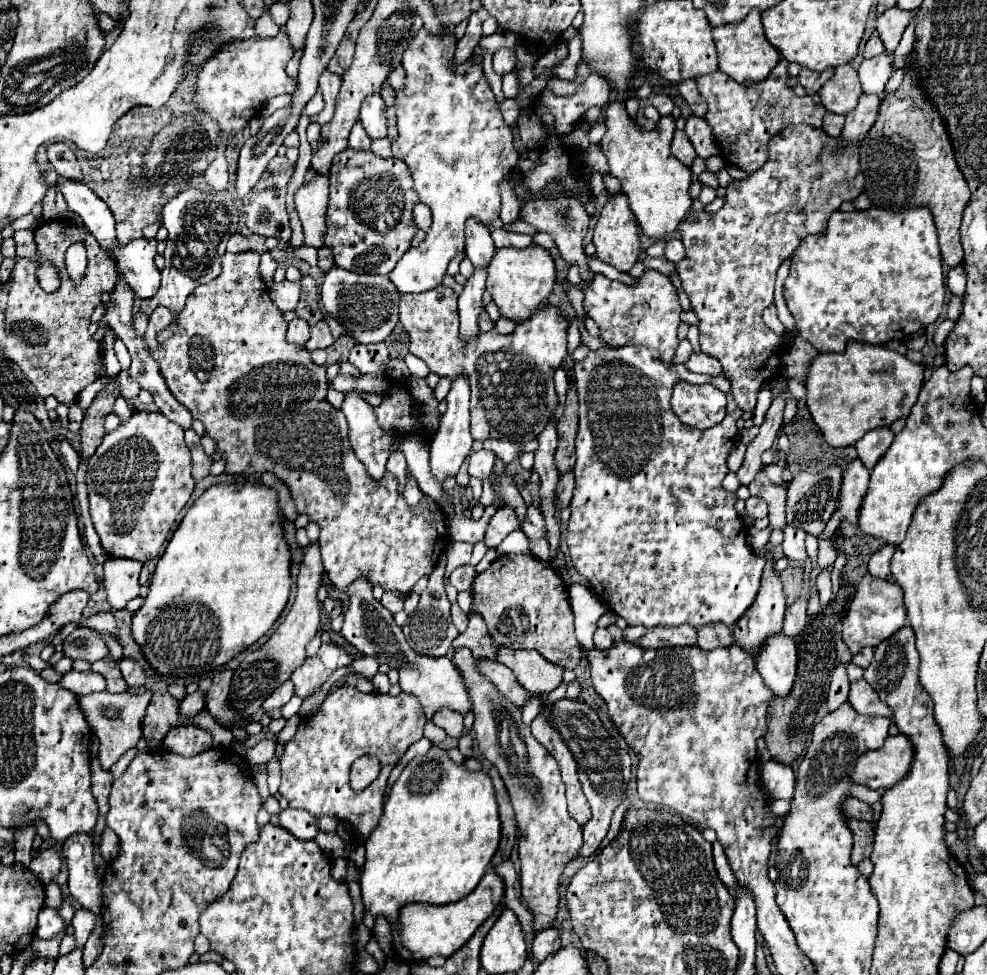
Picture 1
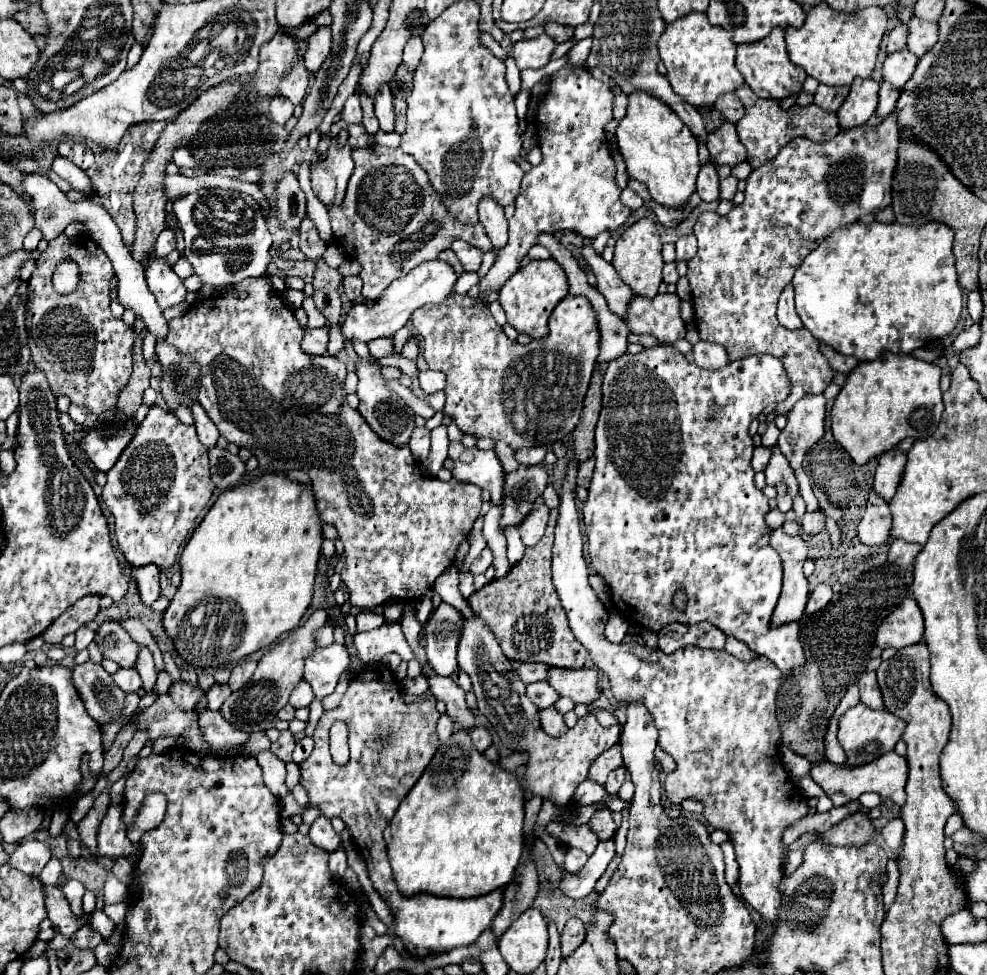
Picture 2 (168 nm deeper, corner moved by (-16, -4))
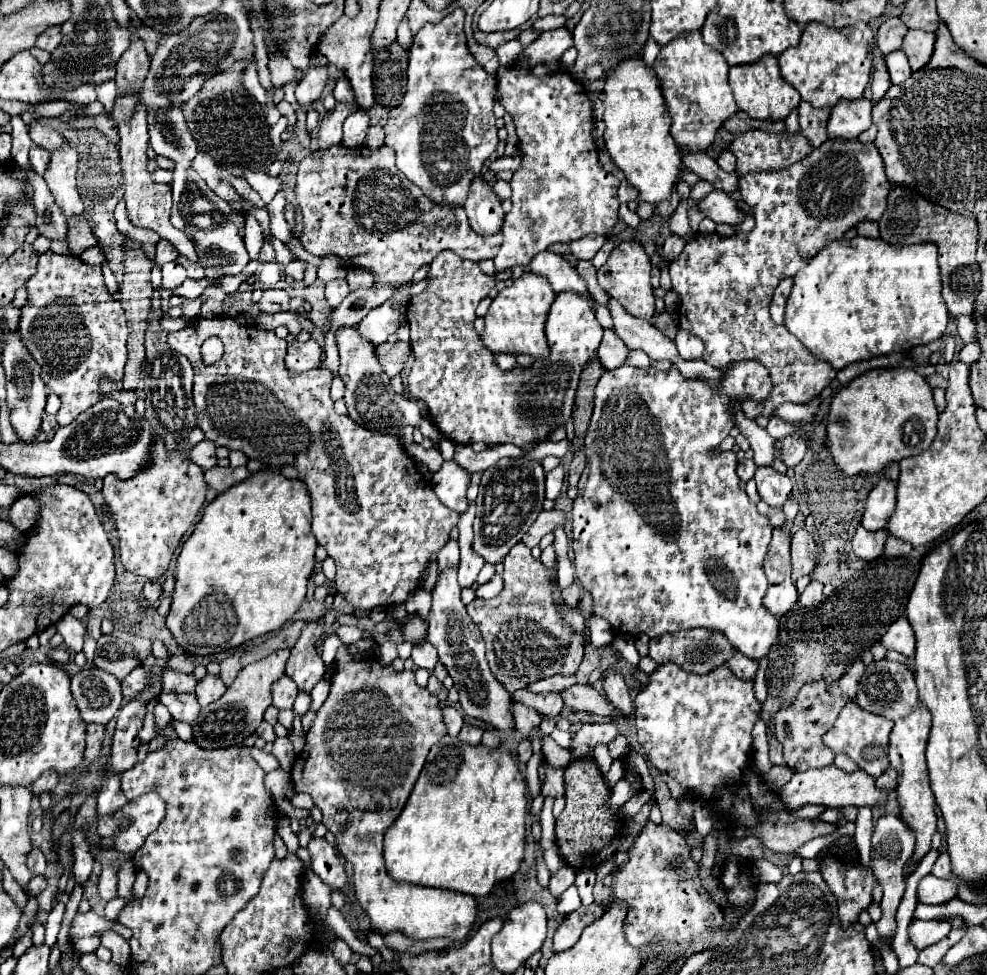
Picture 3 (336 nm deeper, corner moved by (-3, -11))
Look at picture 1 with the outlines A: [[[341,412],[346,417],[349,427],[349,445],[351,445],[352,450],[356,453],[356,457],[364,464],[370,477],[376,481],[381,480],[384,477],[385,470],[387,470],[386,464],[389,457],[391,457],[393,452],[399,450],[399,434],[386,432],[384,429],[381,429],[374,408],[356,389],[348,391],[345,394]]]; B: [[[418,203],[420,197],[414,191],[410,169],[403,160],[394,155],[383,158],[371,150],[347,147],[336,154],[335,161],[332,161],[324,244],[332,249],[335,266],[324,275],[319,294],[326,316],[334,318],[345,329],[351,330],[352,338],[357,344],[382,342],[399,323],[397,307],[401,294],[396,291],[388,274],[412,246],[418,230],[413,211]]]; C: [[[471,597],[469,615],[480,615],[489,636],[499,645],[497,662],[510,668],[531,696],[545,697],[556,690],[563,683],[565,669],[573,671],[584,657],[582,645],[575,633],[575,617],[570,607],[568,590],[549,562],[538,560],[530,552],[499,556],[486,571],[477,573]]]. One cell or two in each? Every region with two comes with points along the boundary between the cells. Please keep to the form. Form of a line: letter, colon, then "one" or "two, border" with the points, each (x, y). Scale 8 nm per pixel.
A: one
B: two, border (335, 265), (354, 273), (387, 275)
C: two, border (499, 647), (510, 646), (512, 648), (534, 649), (543, 657), (564, 669)

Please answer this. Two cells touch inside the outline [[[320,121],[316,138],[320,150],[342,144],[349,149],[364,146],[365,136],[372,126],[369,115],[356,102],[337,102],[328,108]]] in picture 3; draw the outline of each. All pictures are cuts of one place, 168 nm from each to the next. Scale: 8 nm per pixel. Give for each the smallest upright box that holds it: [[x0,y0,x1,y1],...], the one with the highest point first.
[[316,102,361,150],[341,110,372,149]]

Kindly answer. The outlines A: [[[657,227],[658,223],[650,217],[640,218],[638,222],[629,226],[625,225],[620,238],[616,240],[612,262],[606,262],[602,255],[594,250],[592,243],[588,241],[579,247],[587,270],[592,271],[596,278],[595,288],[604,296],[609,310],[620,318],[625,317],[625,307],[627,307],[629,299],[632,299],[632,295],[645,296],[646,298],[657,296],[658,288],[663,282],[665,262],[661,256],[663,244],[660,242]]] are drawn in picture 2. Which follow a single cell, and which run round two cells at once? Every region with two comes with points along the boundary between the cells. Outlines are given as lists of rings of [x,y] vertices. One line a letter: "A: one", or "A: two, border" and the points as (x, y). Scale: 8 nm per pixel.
A: two, border (611, 262), (619, 277), (631, 289), (633, 294)

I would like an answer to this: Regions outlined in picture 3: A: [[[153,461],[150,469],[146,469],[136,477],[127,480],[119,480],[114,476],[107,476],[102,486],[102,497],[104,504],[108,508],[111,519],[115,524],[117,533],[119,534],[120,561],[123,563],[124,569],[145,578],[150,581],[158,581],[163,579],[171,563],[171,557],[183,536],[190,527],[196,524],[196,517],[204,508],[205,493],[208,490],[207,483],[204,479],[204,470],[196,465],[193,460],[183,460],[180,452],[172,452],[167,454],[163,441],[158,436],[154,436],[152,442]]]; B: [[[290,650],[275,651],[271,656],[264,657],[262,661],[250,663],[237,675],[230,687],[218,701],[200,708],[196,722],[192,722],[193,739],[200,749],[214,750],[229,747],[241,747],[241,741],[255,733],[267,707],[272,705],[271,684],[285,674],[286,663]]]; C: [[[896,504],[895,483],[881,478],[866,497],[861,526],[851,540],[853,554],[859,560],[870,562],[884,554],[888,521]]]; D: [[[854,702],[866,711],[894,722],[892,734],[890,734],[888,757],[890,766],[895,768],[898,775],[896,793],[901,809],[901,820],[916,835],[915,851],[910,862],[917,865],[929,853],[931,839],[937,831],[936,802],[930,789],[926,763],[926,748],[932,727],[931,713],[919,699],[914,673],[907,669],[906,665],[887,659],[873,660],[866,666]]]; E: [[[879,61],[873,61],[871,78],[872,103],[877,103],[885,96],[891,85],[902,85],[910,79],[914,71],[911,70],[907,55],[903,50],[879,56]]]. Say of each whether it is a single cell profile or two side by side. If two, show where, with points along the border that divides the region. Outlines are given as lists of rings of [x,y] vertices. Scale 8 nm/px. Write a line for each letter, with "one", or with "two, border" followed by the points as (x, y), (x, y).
A: one
B: one
C: two, border (861, 526), (870, 532), (886, 531)
D: one
E: two, border (882, 55), (887, 69), (892, 83)

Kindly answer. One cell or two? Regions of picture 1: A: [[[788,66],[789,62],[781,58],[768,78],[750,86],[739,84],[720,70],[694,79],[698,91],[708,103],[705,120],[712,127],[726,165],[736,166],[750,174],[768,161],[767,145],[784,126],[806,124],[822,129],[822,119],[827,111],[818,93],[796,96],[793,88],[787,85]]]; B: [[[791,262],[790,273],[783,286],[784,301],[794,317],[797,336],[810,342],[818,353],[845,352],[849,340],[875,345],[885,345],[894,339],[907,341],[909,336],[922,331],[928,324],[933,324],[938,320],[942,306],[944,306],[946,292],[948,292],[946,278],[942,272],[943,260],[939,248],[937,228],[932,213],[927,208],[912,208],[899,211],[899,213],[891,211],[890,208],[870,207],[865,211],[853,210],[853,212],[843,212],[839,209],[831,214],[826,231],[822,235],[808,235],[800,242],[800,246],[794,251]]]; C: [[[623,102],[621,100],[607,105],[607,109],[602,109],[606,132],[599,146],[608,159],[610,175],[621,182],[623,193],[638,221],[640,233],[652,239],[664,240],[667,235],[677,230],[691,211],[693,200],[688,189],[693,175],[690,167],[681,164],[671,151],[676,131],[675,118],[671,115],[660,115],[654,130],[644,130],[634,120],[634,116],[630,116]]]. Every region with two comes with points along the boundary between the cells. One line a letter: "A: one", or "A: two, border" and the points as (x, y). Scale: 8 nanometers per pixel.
A: one
B: one
C: one

